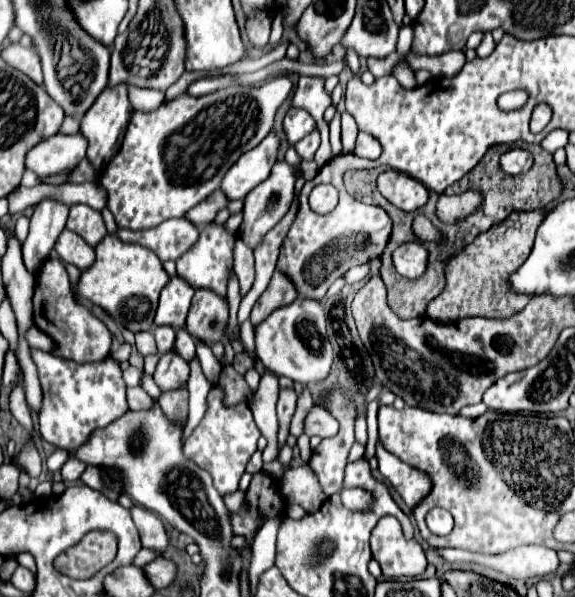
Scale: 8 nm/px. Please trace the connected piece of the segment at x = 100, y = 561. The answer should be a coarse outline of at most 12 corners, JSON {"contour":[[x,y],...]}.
{"contour":[[91,532],[55,560],[71,578],[91,578],[117,552],[111,532]]}

